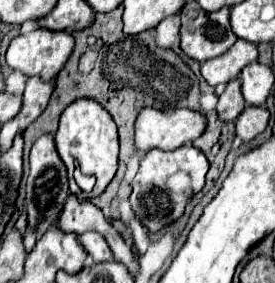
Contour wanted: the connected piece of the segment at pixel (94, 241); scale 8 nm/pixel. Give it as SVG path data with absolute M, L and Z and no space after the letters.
M82 233L78 237L78 241L84 245L84 249L94 259L94 263L102 263L102 261L112 261L114 259L114 255L110 253L110 247L106 245L104 237L86 237L86 233Z

